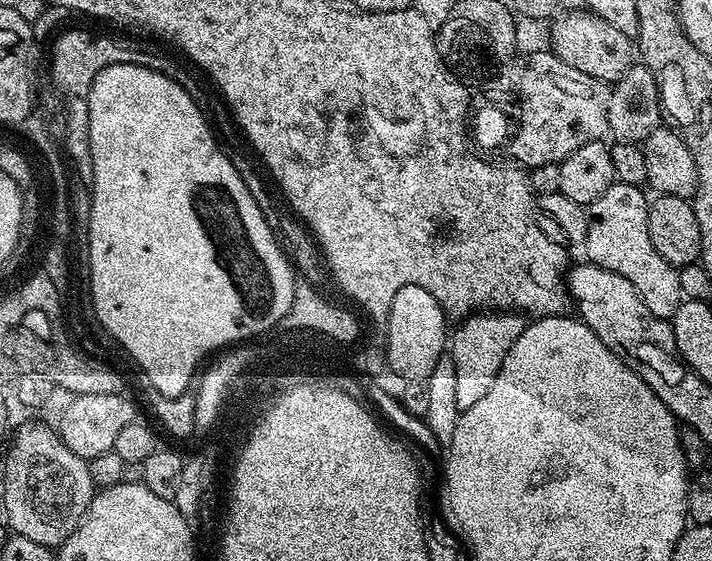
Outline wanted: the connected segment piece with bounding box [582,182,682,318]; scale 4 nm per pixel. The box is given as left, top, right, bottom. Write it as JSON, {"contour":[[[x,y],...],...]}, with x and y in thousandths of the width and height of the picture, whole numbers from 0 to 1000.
{"contour":[[[861,324],[851,339],[851,346],[841,349],[833,364],[824,365],[829,390],[826,415],[817,442],[819,447],[826,447],[824,462],[830,469],[846,474],[851,481],[862,481],[862,488],[874,488],[874,496],[879,496],[879,503],[885,503],[885,510],[890,510],[890,517],[896,517],[902,538],[907,538],[907,545],[913,545],[913,560],[942,567],[958,538],[952,483],[945,471],[935,467],[935,460],[930,460],[930,453],[924,453],[924,446],[919,446],[919,431],[913,431],[913,410],[910,408],[913,357],[912,351],[904,351],[903,340],[906,342],[903,333],[890,328]]]}

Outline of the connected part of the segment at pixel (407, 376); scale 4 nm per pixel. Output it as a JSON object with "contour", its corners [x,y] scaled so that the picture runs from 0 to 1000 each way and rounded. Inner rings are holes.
{"contour":[[[577,506],[556,519],[542,572],[545,608],[538,608],[537,619],[544,627],[545,656],[551,663],[556,661],[563,679],[600,679],[604,660],[610,660],[610,645],[615,645],[615,638],[626,626],[632,585],[624,579],[624,570],[625,553],[610,524],[604,524],[604,517],[593,517],[593,510]]]}

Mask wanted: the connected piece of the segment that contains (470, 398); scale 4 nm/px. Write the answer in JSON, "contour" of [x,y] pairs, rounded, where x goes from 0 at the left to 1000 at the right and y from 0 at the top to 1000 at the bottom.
{"contour":[[[674,553],[659,560],[645,572],[646,578],[632,599],[632,626],[638,638],[640,661],[640,715],[650,731],[667,724],[683,704],[699,660],[716,624],[716,617],[730,601],[739,570],[735,561],[721,560],[713,553]]]}

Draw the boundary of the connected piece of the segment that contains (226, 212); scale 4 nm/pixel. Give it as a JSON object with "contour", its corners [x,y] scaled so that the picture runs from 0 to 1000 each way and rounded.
{"contour":[[[198,114],[149,118],[132,139],[132,153],[126,153],[124,169],[126,275],[132,303],[132,317],[126,330],[125,385],[125,503],[129,556],[133,558],[140,581],[181,627],[190,654],[202,661],[211,690],[239,708],[263,701],[271,690],[272,672],[288,647],[287,635],[296,636],[303,627],[302,620],[315,624],[322,617],[353,608],[353,592],[365,592],[365,585],[376,585],[376,578],[393,578],[409,553],[419,504],[412,472],[375,401],[362,360],[357,360],[351,339],[346,339],[346,324],[334,317],[334,303],[329,303],[326,294],[326,278],[309,266],[309,257],[303,251],[303,242],[298,237],[298,228],[281,191],[282,187],[256,152],[247,150],[216,121],[201,121]]]}

